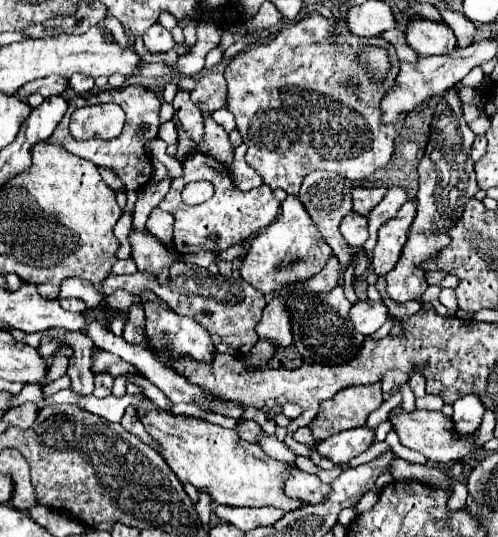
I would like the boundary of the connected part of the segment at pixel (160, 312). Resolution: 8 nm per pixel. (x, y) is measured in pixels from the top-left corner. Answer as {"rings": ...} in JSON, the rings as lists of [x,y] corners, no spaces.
{"rings":[[[142,292],[140,298],[142,298],[142,306],[146,310],[146,328],[144,328],[146,342],[144,342],[144,346],[150,352],[154,352],[164,362],[164,366],[172,368],[174,360],[182,360],[184,356],[190,356],[202,364],[212,364],[216,346],[214,346],[208,330],[202,324],[198,324],[192,316],[180,316],[180,314],[172,312],[168,308],[168,304],[158,300],[158,296],[154,292]]]}

